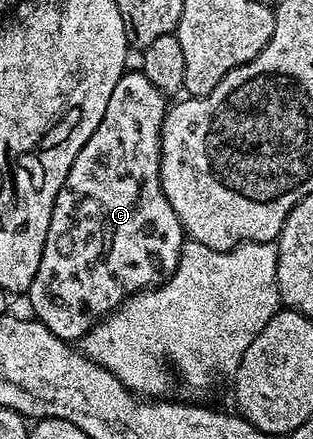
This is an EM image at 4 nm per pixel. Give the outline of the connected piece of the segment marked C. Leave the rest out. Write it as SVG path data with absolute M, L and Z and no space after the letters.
M125 72L114 84L114 96L110 96L110 104L106 104L106 116L102 116L102 124L94 128L94 136L86 140L82 152L70 164L70 172L64 181L64 187L58 192L54 200L54 212L50 216L50 232L48 242L44 245L44 255L42 264L38 264L38 276L34 276L34 284L30 284L26 301L32 305L31 313L37 322L50 328L54 336L64 339L65 342L72 344L77 340L83 339L84 335L100 321L106 314L117 310L124 303L124 299L130 294L136 294L139 290L149 289L169 278L174 272L174 268L180 259L180 253L186 241L184 225L178 220L170 200L162 192L162 180L160 179L160 129L164 123L164 112L166 109L166 96L142 72Z

